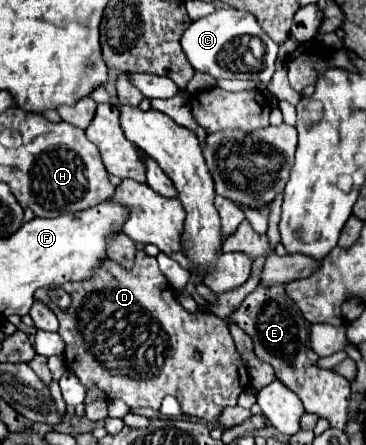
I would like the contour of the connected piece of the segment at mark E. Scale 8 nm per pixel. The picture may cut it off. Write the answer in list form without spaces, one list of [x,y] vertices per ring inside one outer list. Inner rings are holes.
[[[282,284],[258,286],[256,292],[246,296],[232,320],[252,338],[254,354],[258,360],[268,362],[276,378],[282,380],[304,404],[306,412],[328,418],[330,426],[346,428],[350,420],[350,382],[336,374],[336,370],[318,368],[320,356],[310,348],[310,322],[304,320],[300,308],[286,294]]]

